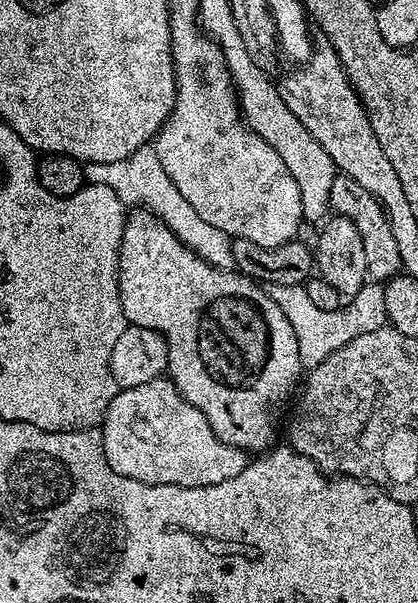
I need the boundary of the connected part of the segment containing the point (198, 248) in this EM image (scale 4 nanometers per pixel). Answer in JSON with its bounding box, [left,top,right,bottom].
[82,147,232,269]

